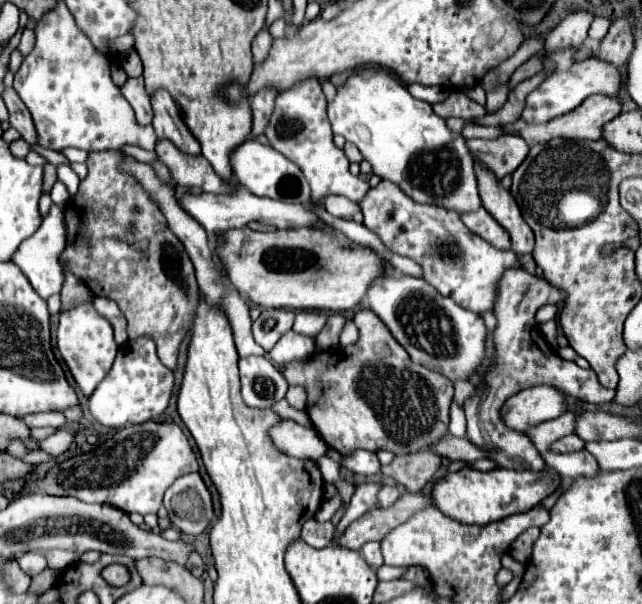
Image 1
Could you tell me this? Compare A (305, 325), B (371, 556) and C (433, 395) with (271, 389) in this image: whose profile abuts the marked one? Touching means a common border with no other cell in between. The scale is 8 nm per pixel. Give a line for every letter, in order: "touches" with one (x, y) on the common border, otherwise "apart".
A: apart
B: apart
C: touches (284, 376)

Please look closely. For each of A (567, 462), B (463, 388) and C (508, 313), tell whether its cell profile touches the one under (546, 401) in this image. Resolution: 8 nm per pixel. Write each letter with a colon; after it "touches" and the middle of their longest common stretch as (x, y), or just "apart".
A: apart
B: apart
C: touches (516, 394)

